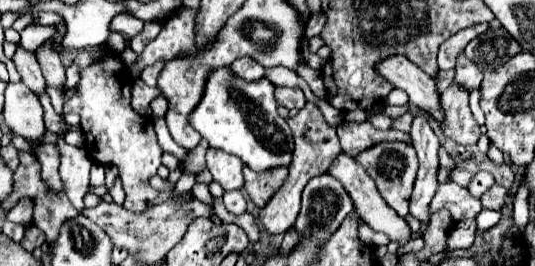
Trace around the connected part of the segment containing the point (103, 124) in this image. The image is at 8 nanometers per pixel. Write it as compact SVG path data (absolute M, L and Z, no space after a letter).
M109 41L101 47L101 53L91 61L91 65L81 69L79 75L77 93L65 101L63 113L79 113L81 129L85 133L85 151L97 163L111 163L119 167L123 189L127 193L123 207L143 213L153 207L153 201L159 195L149 187L149 177L157 173L163 151L157 143L153 121L149 117L141 117L131 107L129 83L133 83L133 77L119 53L109 47Z

